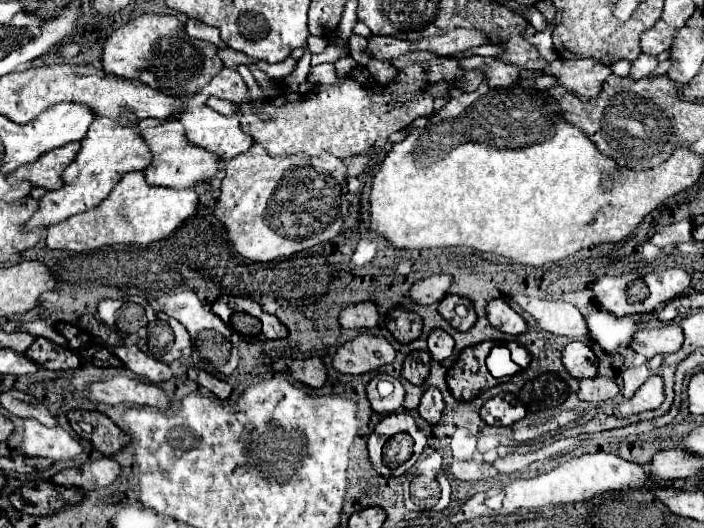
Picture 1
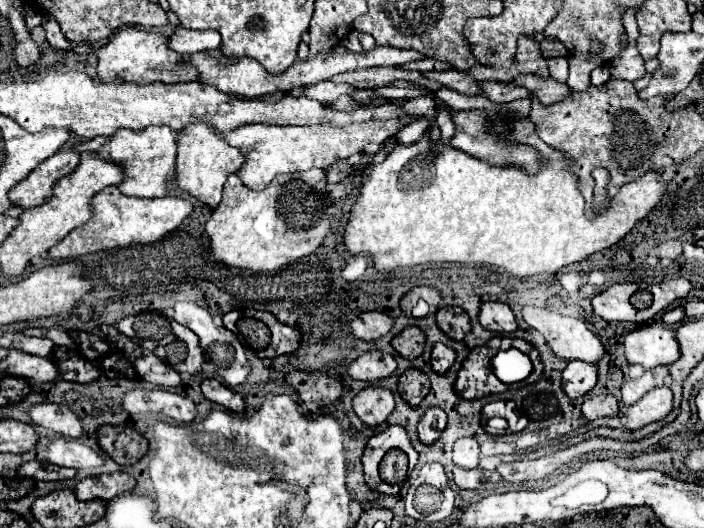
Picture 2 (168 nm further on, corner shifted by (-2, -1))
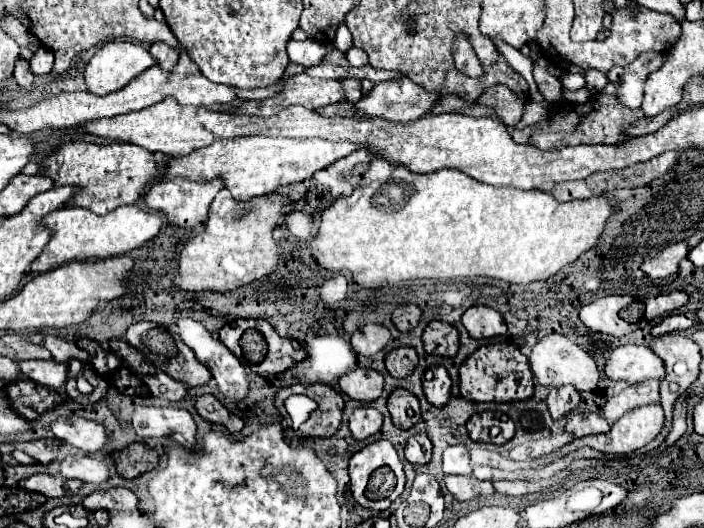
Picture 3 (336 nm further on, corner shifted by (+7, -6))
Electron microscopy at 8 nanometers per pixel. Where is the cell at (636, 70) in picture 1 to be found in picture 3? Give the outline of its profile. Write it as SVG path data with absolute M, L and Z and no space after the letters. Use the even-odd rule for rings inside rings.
M589 69L589 71L585 71L583 73L583 77L585 77L585 87L595 95L595 93L599 93L605 85L607 85L607 75L605 73L601 73L601 71L595 71L595 69Z

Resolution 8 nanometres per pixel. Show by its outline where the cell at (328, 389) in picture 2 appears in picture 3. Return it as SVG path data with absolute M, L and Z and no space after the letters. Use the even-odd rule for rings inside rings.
M315 383L315 385L307 385L307 387L293 385L293 387L279 389L275 395L275 407L277 407L279 415L283 417L281 425L283 425L285 435L291 441L301 441L301 439L311 439L311 437L333 437L333 433L337 433L337 429L341 425L345 405L343 405L343 397L333 387ZM293 393L303 393L319 403L319 409L313 413L313 417L305 425L301 425L299 431L291 429L291 419L287 417L285 409L283 409L283 401Z

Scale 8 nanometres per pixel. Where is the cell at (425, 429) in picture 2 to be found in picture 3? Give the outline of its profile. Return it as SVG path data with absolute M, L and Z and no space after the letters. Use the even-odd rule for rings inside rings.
M421 433L407 441L405 459L413 465L425 465L431 461L431 441L427 439L427 435Z

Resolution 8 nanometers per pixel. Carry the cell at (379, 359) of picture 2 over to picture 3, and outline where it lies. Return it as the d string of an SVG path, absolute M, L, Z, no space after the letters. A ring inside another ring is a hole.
M359 367L359 369L343 375L339 379L339 387L347 397L351 397L355 401L371 403L371 401L379 399L383 393L383 377L373 369Z

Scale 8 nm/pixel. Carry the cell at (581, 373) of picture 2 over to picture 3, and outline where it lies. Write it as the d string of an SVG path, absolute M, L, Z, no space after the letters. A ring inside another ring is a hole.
M563 385L555 389L555 393L549 393L547 397L549 413L553 419L563 419L567 413L571 413L579 405L579 401L581 401L579 391L573 385Z

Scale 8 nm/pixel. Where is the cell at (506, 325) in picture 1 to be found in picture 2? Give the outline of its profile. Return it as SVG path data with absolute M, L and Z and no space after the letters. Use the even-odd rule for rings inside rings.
M484 302L480 308L480 324L492 332L514 332L518 328L514 312L504 302Z

